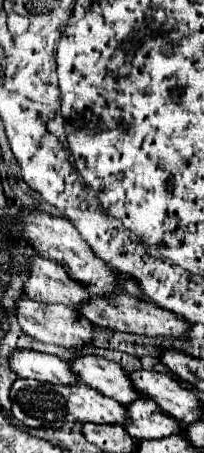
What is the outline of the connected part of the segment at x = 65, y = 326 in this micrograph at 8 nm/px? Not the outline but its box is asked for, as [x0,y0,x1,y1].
[16,298,92,348]

